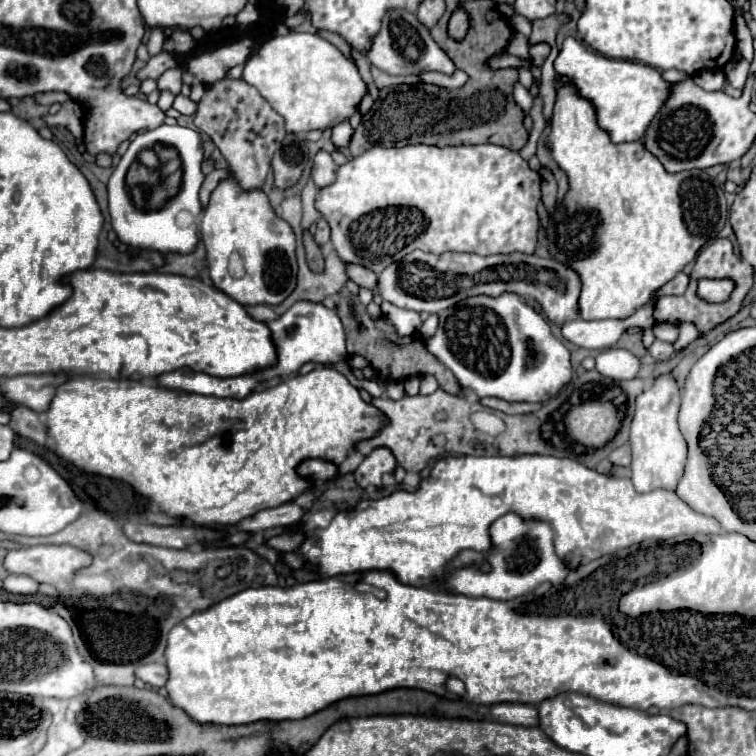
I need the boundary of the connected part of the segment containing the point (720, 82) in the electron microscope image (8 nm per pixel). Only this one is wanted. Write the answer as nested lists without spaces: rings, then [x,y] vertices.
[[[721,69],[717,71],[701,71],[693,77],[693,81],[703,87],[705,91],[721,91],[725,85],[725,73]]]

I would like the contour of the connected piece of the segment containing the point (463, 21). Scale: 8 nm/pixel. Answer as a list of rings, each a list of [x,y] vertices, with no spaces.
[[[457,7],[451,17],[449,17],[449,25],[447,25],[447,31],[449,31],[449,37],[451,39],[465,39],[467,31],[469,31],[469,23],[471,23],[471,17],[469,13],[463,9],[463,7]]]

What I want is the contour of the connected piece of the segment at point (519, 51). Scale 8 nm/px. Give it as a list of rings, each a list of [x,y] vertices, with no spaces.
[[[515,31],[513,39],[511,39],[509,47],[507,47],[507,53],[519,55],[519,57],[527,57],[527,39],[519,31]]]

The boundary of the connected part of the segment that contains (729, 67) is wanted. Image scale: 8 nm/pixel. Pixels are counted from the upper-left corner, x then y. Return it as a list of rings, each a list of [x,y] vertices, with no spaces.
[[[739,59],[739,61],[729,61],[723,71],[727,73],[727,81],[731,83],[731,87],[741,89],[745,85],[745,79],[749,75],[749,61],[747,59]]]

